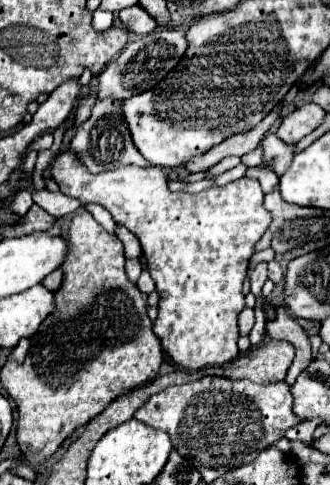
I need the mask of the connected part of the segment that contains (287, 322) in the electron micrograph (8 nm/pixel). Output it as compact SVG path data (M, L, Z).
M279 307L279 309L277 309L277 319L267 325L267 335L269 335L271 339L285 339L287 343L291 343L291 345L295 347L297 357L295 357L289 373L287 373L287 379L285 379L287 385L293 385L295 379L297 379L297 375L299 375L305 367L309 367L309 363L313 361L309 337L307 337L305 331L299 327L297 319L287 313L285 307Z

